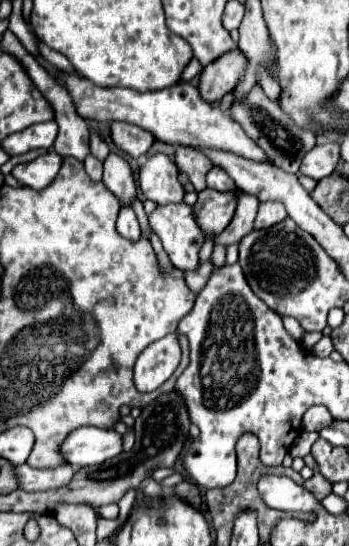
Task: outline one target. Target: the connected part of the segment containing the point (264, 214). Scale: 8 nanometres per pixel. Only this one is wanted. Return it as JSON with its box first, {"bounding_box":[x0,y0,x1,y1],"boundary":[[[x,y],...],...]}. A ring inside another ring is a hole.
{"bounding_box":[255,201,287,229],"boundary":[[[275,201],[261,203],[259,213],[255,217],[255,229],[269,229],[271,225],[277,225],[285,217],[287,217],[287,213],[285,213],[281,203],[275,203]]]}

